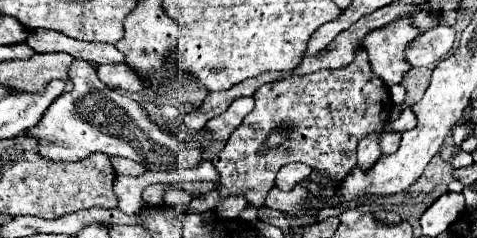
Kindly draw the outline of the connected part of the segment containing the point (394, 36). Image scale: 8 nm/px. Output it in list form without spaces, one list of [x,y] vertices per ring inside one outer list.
[[[400,16],[394,22],[378,28],[378,52],[368,52],[372,66],[378,66],[378,76],[386,86],[394,86],[404,78],[410,66],[404,66],[404,48],[418,36],[420,30],[412,16]]]

